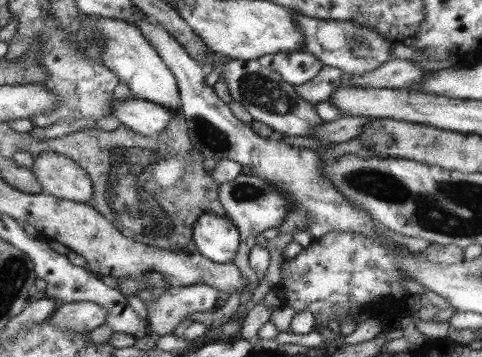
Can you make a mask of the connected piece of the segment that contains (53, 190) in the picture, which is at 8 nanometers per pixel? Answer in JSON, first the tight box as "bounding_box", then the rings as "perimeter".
{"bounding_box":[31,152,93,204],"perimeter":[[[43,152],[33,156],[33,160],[31,172],[41,184],[43,194],[89,204],[93,198],[93,184],[89,174],[77,162],[55,152]]]}

